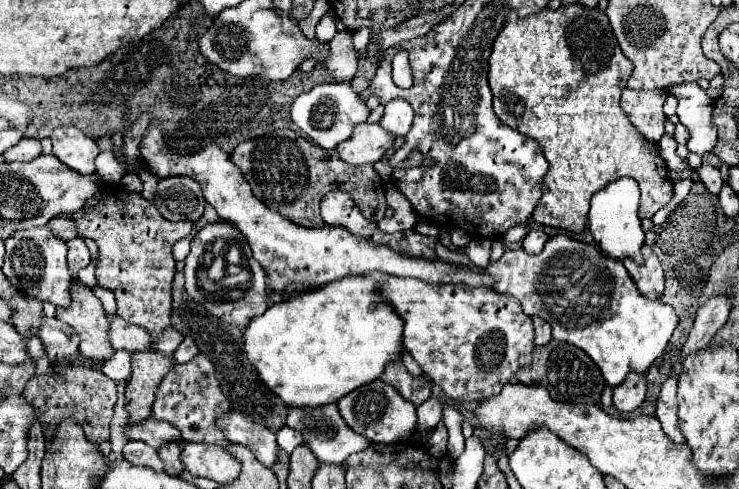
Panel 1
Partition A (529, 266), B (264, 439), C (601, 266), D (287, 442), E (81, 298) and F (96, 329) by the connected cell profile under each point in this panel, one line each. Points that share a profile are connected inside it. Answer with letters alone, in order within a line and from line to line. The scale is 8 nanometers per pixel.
A C
B
D
E F

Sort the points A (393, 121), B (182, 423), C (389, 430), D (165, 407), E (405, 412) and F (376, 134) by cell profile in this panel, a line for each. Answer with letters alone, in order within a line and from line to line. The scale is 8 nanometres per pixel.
A
B D
C E
F

